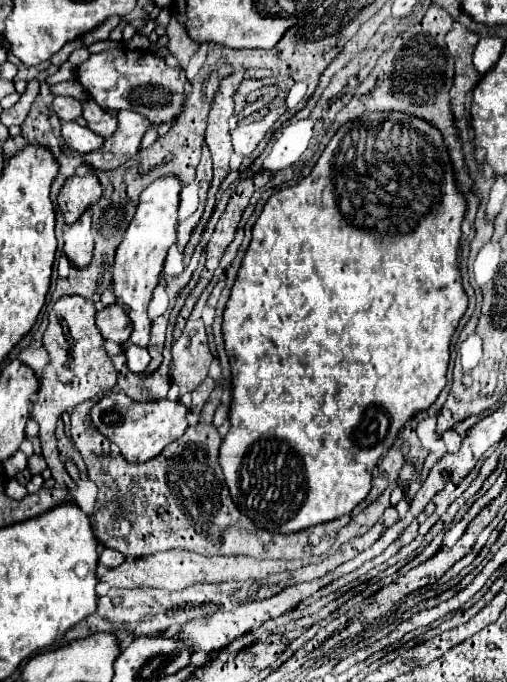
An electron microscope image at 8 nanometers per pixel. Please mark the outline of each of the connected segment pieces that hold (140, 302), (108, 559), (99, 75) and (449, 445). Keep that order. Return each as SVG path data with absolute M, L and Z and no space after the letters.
M164 175L156 179L152 185L148 185L140 195L136 215L124 235L124 241L116 249L116 261L112 271L114 295L116 295L116 303L124 305L126 313L134 323L130 341L138 347L148 347L148 341L150 341L148 303L152 299L152 291L160 283L160 273L164 269L168 249L176 243L180 189L182 189L182 183L176 175Z
M104 549L104 551L100 553L100 563L106 565L108 569L118 567L122 561L124 561L124 555L122 555L120 551L116 551L116 549Z
M112 49L94 53L76 69L76 77L88 97L92 97L102 109L130 109L146 115L152 125L176 119L184 107L182 91L186 85L186 75L170 69L166 61L158 59L150 51Z
M448 429L446 433L442 433L442 439L444 439L444 443L446 443L446 449L448 449L448 451L456 453L456 451L460 449L460 441L462 441L462 437L460 437L454 429Z

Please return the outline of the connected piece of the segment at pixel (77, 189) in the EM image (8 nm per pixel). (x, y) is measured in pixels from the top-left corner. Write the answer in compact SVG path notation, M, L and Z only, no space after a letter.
M86 175L66 181L66 187L62 187L58 195L58 207L64 213L64 219L68 225L76 223L84 211L88 211L98 199L102 197L102 185L96 175Z

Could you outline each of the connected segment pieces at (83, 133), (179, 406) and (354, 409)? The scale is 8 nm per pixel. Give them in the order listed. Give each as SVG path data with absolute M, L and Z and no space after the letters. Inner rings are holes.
M64 123L62 125L62 137L66 141L66 145L82 155L98 151L104 143L104 137L96 135L94 131L90 131L88 127L80 127L78 123Z
M108 393L92 407L92 421L96 429L116 443L122 455L132 463L144 463L162 453L166 445L184 435L188 421L188 407L184 403L160 399L160 401L134 401L122 393Z
M376 111L376 113L364 113L356 119L350 119L346 125L342 125L336 131L332 141L326 145L326 149L320 155L318 163L314 165L312 173L304 181L300 181L296 187L276 191L268 199L268 203L264 205L264 211L260 213L260 217L252 229L252 243L246 251L246 257L244 257L242 267L238 271L238 277L234 281L230 299L228 299L226 309L224 309L224 323L222 323L226 353L230 355L230 361L232 361L232 385L234 387L232 387L232 405L230 405L230 431L220 445L220 463L222 463L222 471L226 475L226 485L230 487L230 495L234 499L234 503L238 503L238 509L244 515L248 515L258 527L270 529L274 533L294 533L294 531L300 531L300 529L306 529L306 527L312 527L318 523L326 523L326 521L332 521L332 519L338 519L346 513L350 513L360 501L366 499L366 495L370 491L372 469L376 467L382 453L390 449L390 445L398 437L404 423L410 421L416 415L416 411L426 411L436 401L440 391L444 389L446 369L448 369L448 361L450 361L450 339L458 327L460 317L464 315L464 311L468 307L468 295L462 287L462 277L460 277L460 269L458 269L458 251L460 251L460 235L462 235L460 225L464 221L464 213L466 213L466 199L464 199L464 195L462 195L462 191L454 179L454 167L452 167L452 161L448 155L448 147L444 143L444 135L434 125L430 125L428 121L422 121L420 117L404 113L404 111ZM346 151L348 151L348 155L350 155L350 151L354 153L354 163L358 169L358 175L354 175L356 177L354 181L346 181Z

